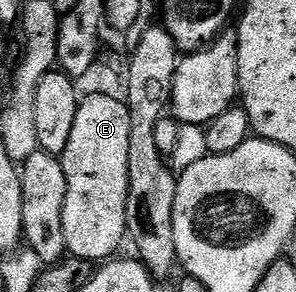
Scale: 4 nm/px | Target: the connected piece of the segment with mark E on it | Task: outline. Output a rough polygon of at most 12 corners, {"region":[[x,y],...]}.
{"region":[[82,97],[68,147],[69,256],[127,240],[129,107]]}

